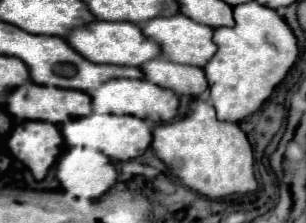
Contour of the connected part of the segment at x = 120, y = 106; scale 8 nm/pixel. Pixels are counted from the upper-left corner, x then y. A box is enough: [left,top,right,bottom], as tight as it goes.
[92,78,178,122]

